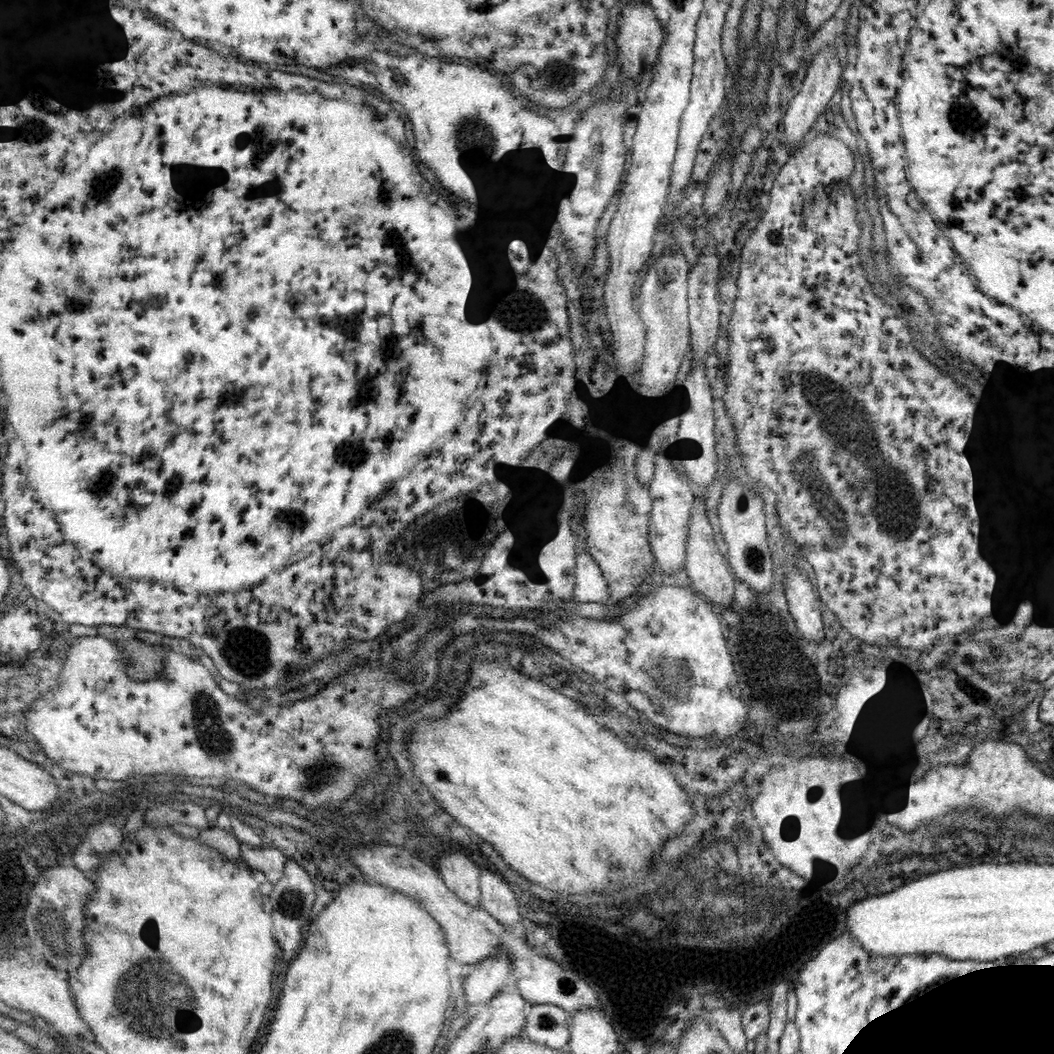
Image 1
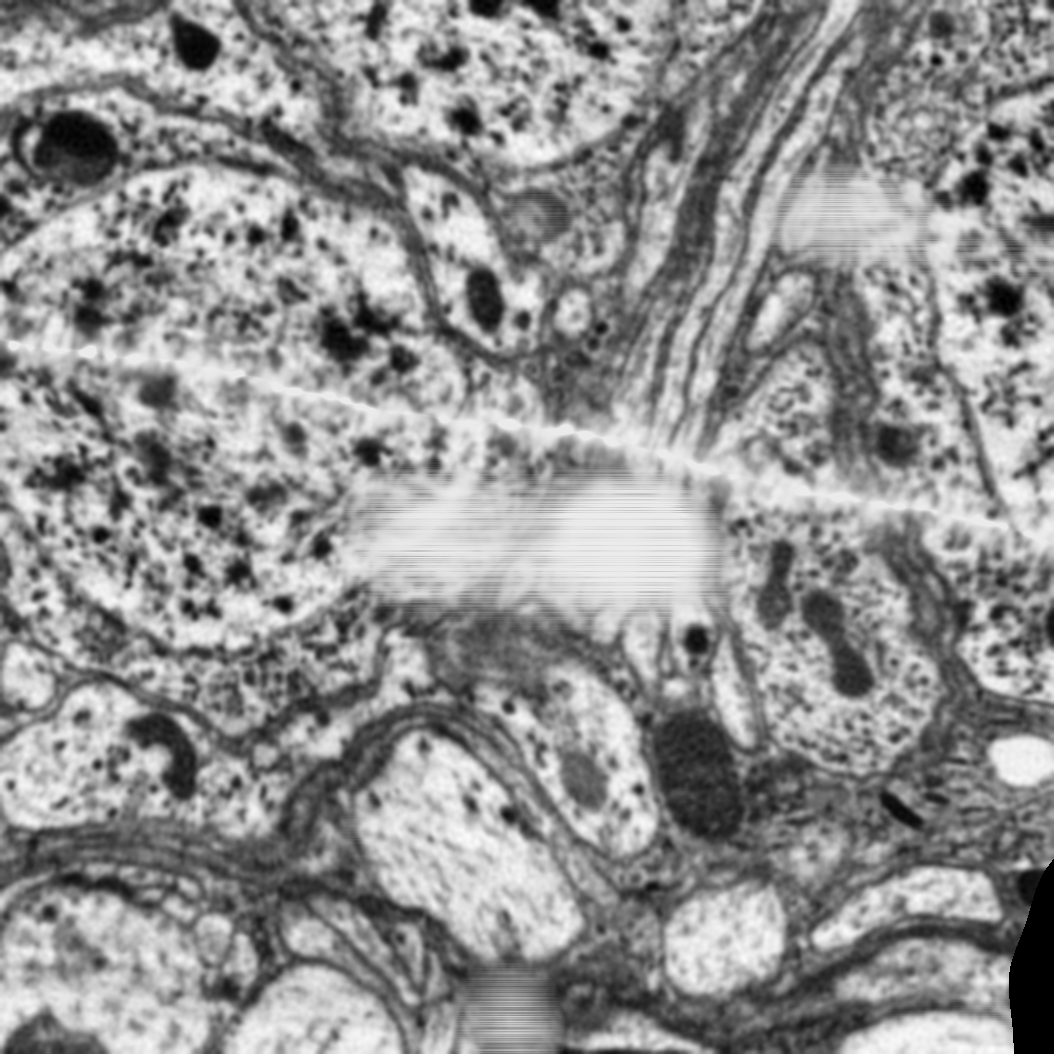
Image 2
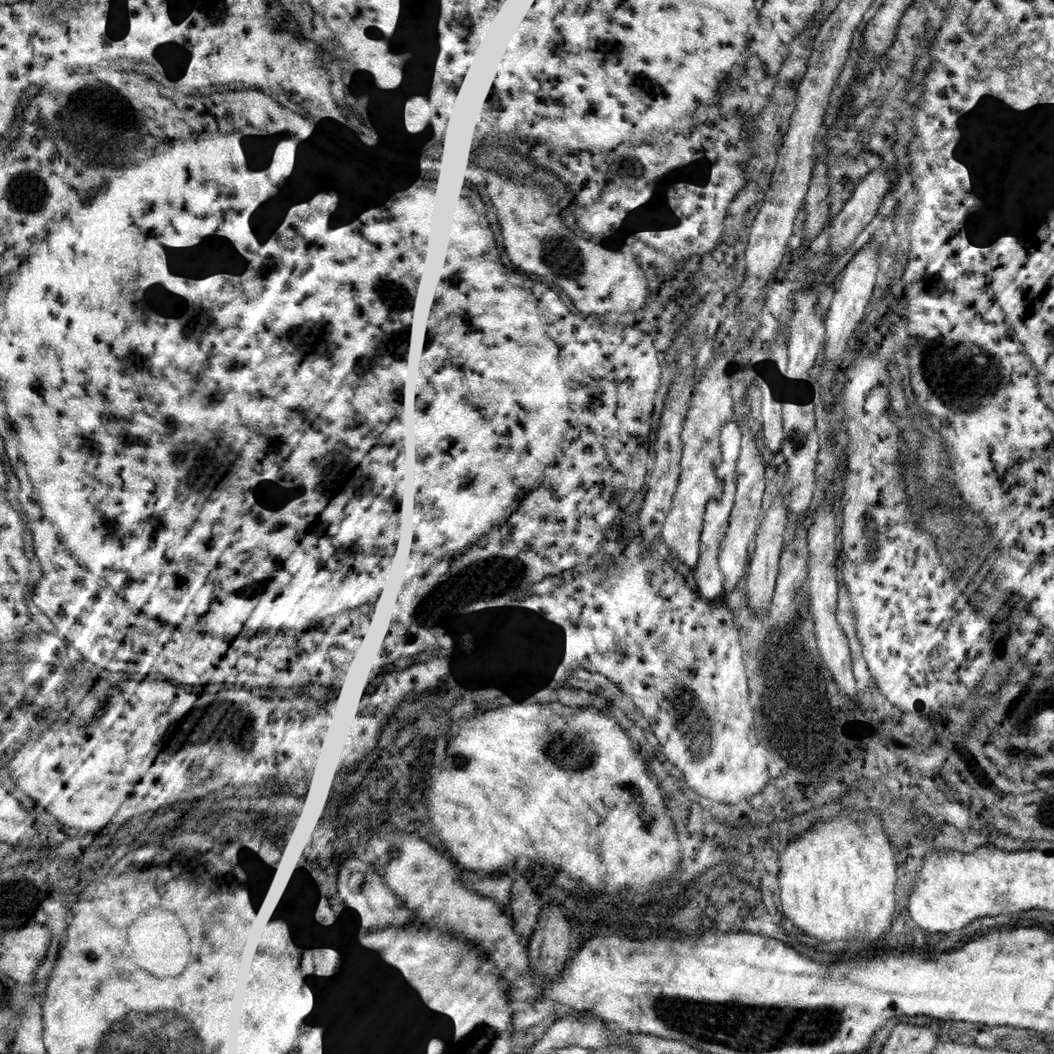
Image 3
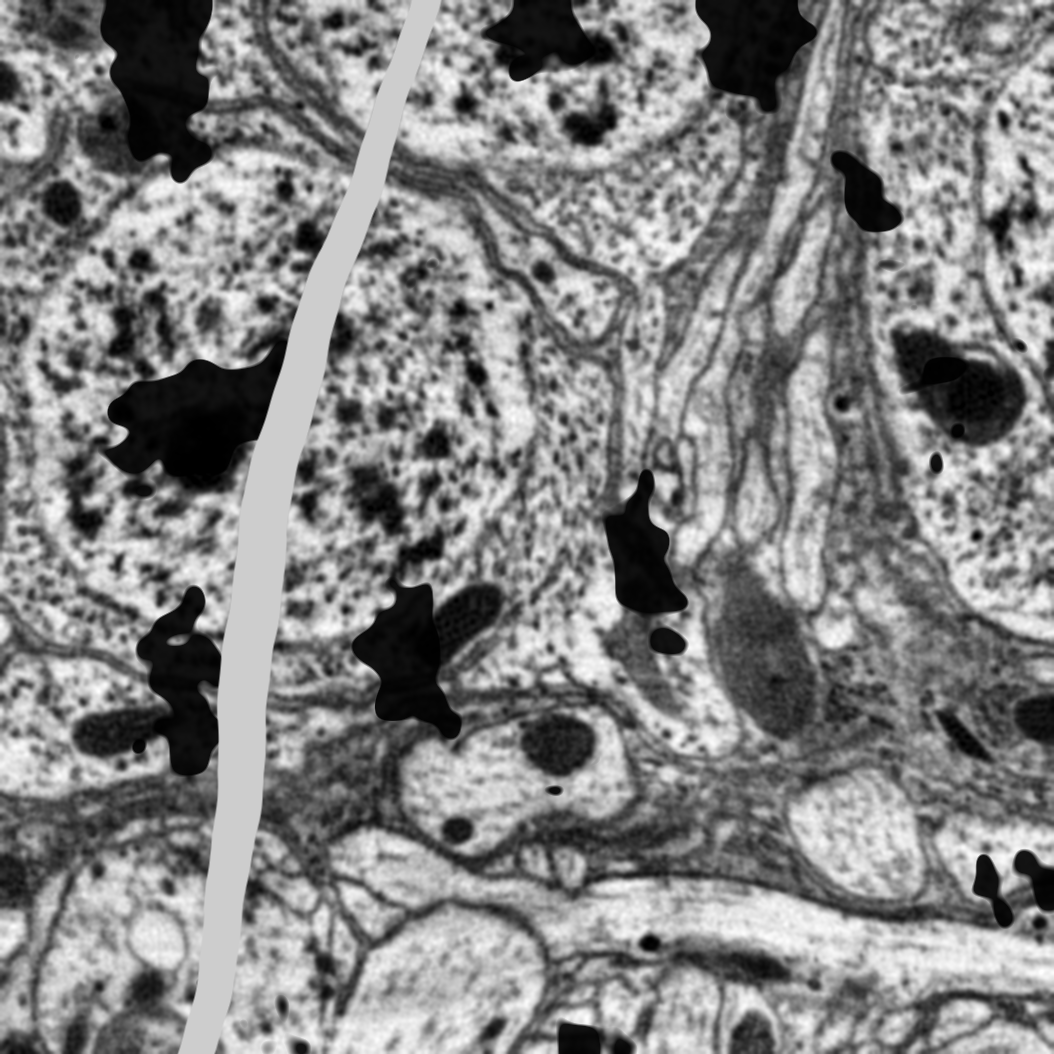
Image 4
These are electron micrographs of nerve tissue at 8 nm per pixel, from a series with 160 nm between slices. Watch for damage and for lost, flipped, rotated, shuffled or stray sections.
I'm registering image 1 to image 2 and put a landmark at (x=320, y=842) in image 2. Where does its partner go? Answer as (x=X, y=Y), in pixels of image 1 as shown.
(x=354, y=760)

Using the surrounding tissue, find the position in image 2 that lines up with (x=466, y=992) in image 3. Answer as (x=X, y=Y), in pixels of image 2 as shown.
(x=384, y=1019)

